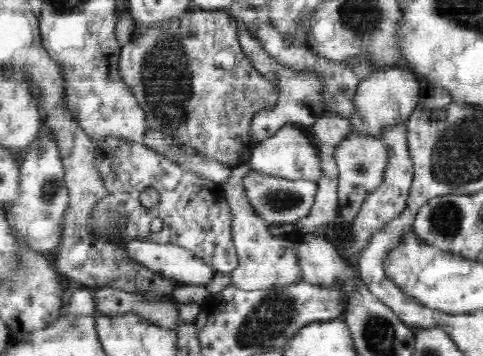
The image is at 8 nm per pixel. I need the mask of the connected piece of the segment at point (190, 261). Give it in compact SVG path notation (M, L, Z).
M134 239L126 243L126 254L149 270L183 285L207 287L216 273L211 266L178 245Z

